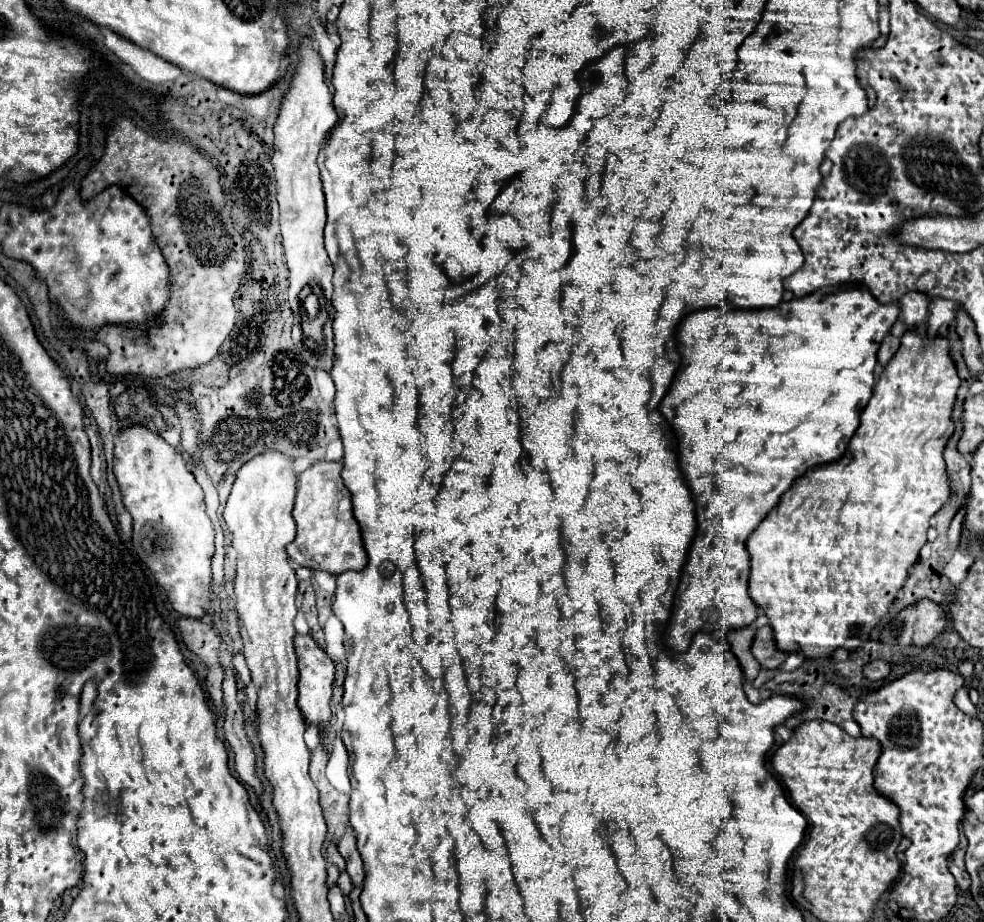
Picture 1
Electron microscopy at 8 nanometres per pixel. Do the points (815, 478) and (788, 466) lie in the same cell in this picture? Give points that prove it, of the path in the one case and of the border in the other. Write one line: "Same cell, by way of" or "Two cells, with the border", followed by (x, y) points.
Two cells, with the border (784, 495), (798, 477), (807, 473), (810, 469), (816, 468), (818, 465), (828, 464), (836, 460)

